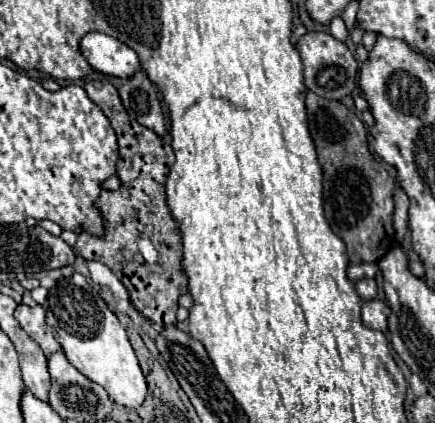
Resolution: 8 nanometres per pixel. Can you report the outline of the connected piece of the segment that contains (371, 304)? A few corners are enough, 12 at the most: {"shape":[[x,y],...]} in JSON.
{"shape":[[380,299],[362,303],[362,323],[386,331],[390,309]]}

